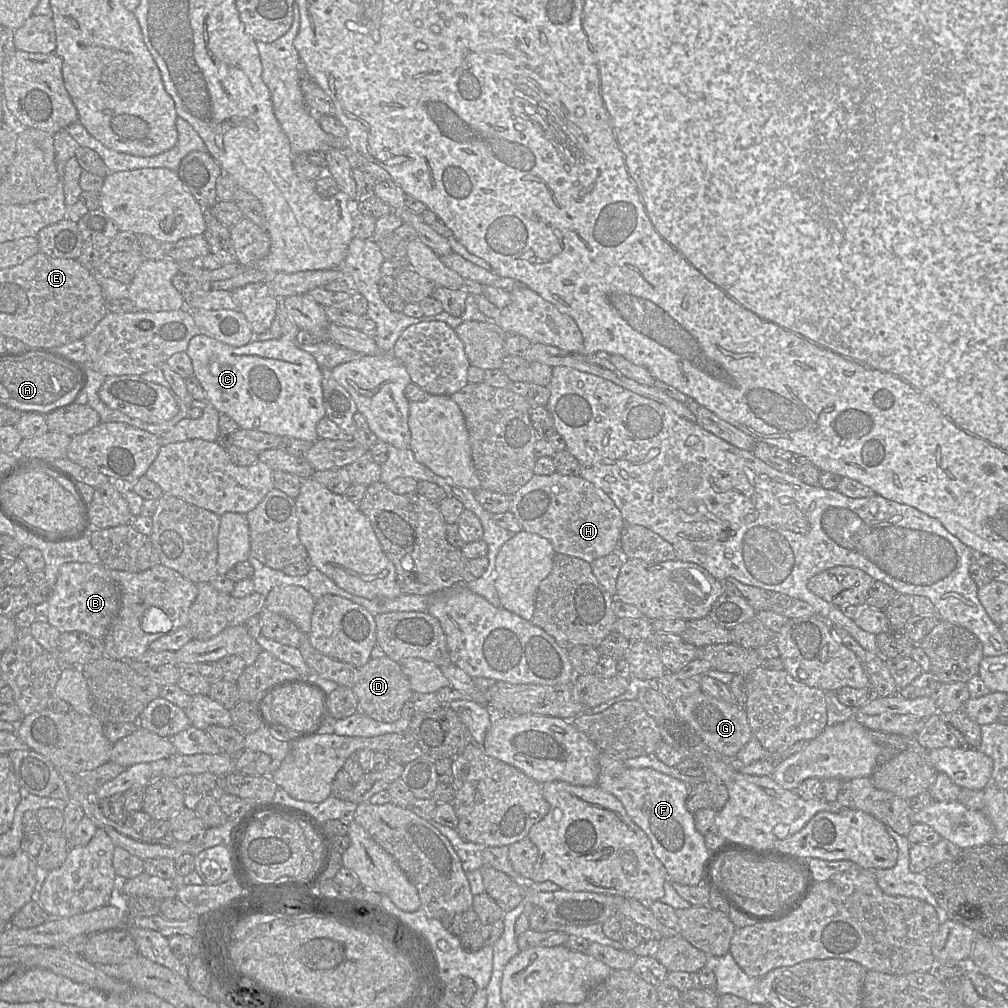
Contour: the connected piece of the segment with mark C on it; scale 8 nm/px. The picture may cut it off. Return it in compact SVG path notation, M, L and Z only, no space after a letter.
M279 300L275 318L281 326L281 336L278 339L253 340L243 346L231 346L205 334L192 337L186 352L191 359L193 373L206 393L207 403L211 403L219 413L234 419L239 428L317 441L319 437L316 425L325 417L321 368L311 354L298 346L296 335L299 328L290 318L282 300Z

